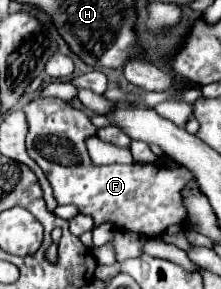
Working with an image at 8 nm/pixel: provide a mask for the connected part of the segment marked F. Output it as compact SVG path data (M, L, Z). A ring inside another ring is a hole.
M35 98L23 108L29 124L27 150L29 156L45 172L53 194L59 204L73 204L81 214L95 220L95 226L111 222L121 230L131 230L143 236L159 236L171 224L181 224L185 208L181 202L183 186L193 178L189 170L169 170L161 164L111 164L95 168L89 160L85 138L95 134L97 128L91 124L83 110L69 106L61 98Z

